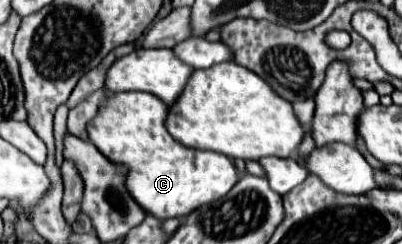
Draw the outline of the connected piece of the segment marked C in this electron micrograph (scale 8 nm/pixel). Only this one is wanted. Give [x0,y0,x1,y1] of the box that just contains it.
[87,93,239,219]

